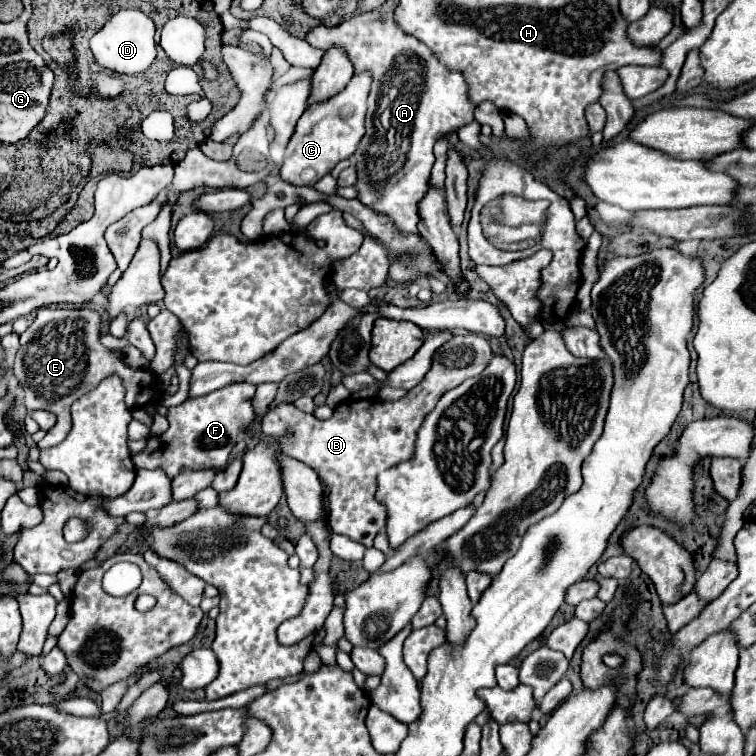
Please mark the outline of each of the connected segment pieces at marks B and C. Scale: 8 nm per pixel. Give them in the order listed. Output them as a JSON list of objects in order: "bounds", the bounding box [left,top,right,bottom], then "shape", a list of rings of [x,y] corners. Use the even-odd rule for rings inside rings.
[{"bounds":[261,335,491,547],"shape":[[[455,335],[435,351],[431,369],[421,383],[397,401],[345,401],[334,408],[333,415],[327,420],[315,419],[289,403],[277,403],[261,419],[261,431],[269,437],[281,435],[279,443],[281,449],[285,449],[283,453],[315,469],[327,483],[331,491],[333,533],[343,533],[365,547],[373,547],[373,537],[385,527],[385,507],[373,499],[377,473],[411,457],[417,429],[425,419],[425,413],[429,413],[449,389],[479,375],[489,365],[491,357],[491,345],[483,335]]]},{"bounds":[279,73,369,185],"shape":[[[361,73],[351,77],[347,87],[331,97],[325,103],[309,107],[299,123],[297,129],[287,145],[283,165],[279,169],[279,177],[291,185],[315,185],[325,173],[341,161],[351,157],[357,150],[361,137],[365,135],[365,105],[369,95],[369,73]],[[357,141],[357,143],[353,143]]]}]

